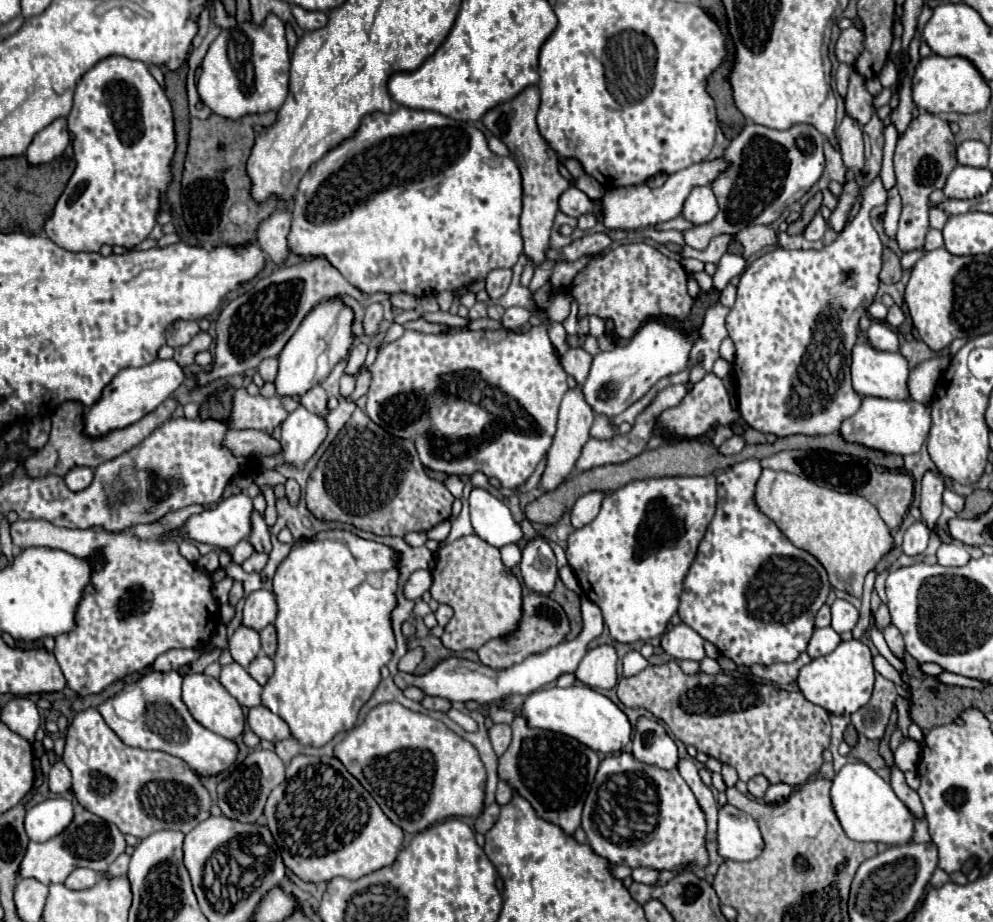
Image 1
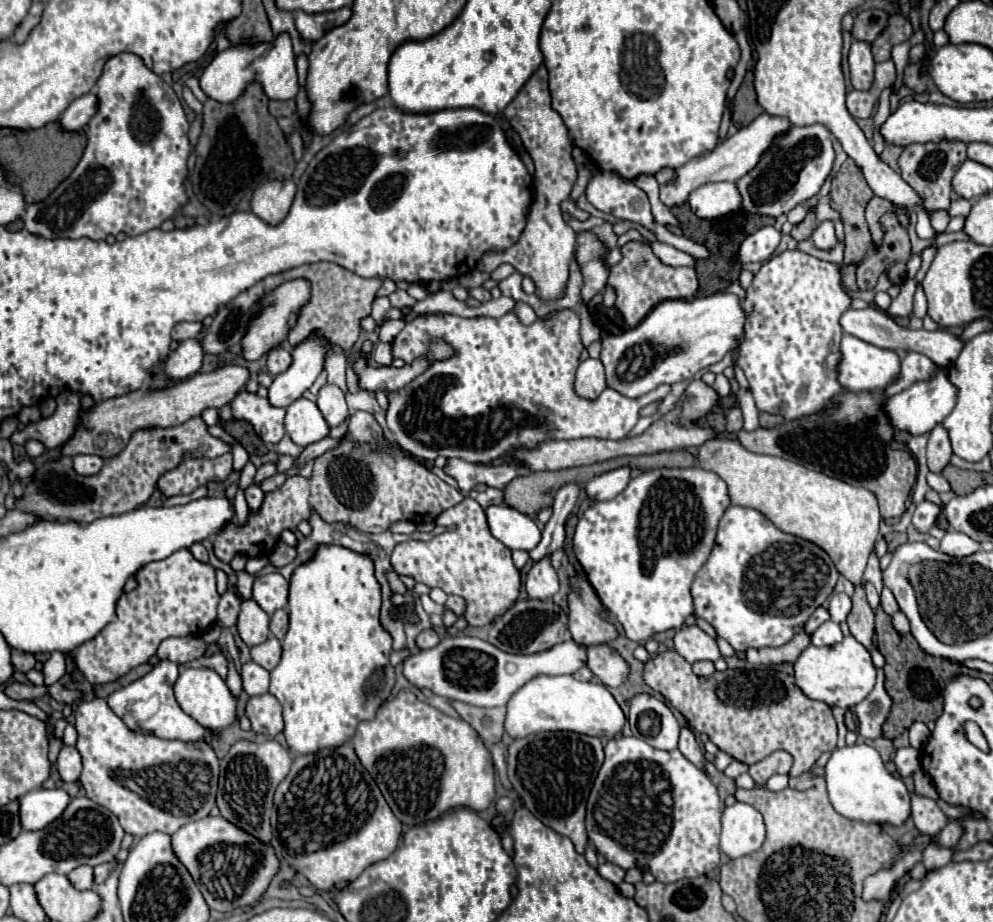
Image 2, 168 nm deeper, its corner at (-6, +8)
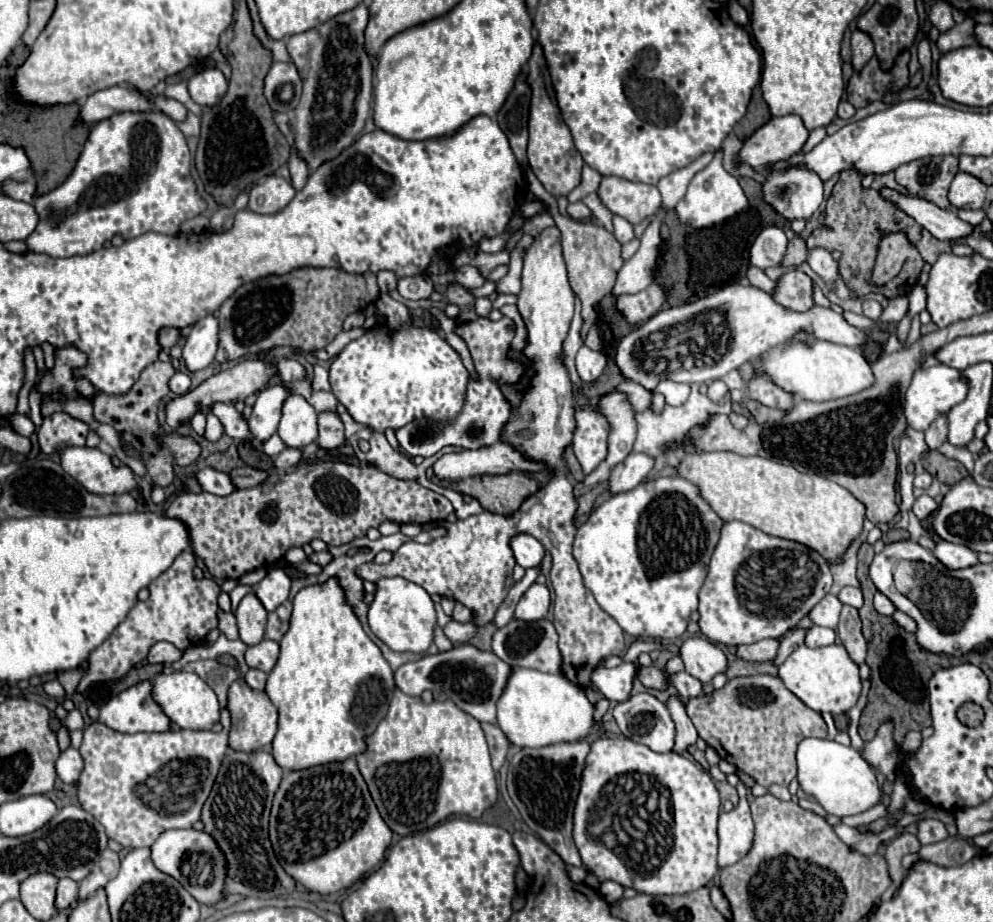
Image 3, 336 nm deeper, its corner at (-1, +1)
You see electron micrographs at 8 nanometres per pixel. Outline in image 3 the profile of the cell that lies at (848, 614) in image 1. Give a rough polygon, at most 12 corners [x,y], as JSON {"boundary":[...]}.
{"boundary":[[827,594],[807,618],[817,626],[837,628],[841,602]]}

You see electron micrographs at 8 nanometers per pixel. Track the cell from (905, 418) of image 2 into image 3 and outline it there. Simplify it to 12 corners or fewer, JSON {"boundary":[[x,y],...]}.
{"boundary":[[937,364],[915,372],[907,424],[929,424],[965,400],[961,370]]}

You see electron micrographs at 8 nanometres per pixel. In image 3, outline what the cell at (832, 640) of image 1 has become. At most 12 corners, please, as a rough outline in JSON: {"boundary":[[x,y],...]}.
{"boundary":[[811,626],[805,634],[809,648],[829,646],[835,632],[823,626]]}

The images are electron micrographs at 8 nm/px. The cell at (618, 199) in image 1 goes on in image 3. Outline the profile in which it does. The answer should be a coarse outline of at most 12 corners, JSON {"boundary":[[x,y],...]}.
{"boundary":[[797,114],[771,118],[743,144],[763,172],[797,154],[809,130]]}

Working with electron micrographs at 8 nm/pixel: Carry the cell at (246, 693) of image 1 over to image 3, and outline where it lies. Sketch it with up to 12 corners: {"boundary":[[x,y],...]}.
{"boundary":[[251,668],[245,682],[253,690],[265,690],[267,674]]}

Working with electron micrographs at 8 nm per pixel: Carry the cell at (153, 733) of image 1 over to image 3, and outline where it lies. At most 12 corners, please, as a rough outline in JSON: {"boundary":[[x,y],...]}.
{"boundary":[[141,682],[101,706],[99,722],[125,734],[165,732],[171,720]]}

